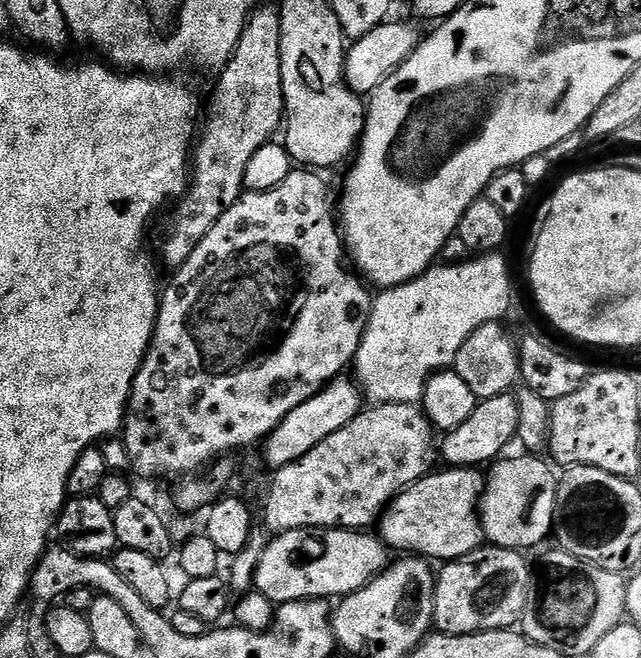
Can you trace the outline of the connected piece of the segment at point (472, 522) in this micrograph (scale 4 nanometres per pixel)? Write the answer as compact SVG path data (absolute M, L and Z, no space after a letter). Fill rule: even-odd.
M451 466L445 467L441 470L433 470L424 476L418 482L414 482L408 489L402 494L398 494L395 500L388 505L384 510L384 515L380 517L378 521L378 535L385 544L388 545L389 549L395 550L396 548L400 551L400 554L415 554L421 558L427 558L429 561L447 562L449 560L457 560L462 558L466 554L470 554L474 550L478 550L485 543L484 539L484 528L480 525L480 497L484 495L484 481L486 479L485 473L481 471L479 467L475 468L453 468Z

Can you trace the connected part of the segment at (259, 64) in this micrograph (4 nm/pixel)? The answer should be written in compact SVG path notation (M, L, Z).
M262 2L251 14L249 14L247 22L244 23L244 29L240 35L238 46L232 51L231 56L228 57L228 62L223 65L219 75L220 74L220 81L217 82L216 89L212 92L212 101L210 101L209 104L207 101L206 104L206 119L202 124L202 135L194 144L194 175L191 177L187 192L180 197L178 203L173 207L177 208L173 210L172 217L168 220L168 229L164 232L164 241L160 244L160 256L169 264L169 269L172 270L184 265L186 258L190 258L190 254L194 254L198 242L202 242L202 238L206 238L206 234L210 234L214 222L218 222L218 218L222 218L222 214L226 214L226 210L230 210L230 206L234 206L240 201L240 197L243 196L246 191L244 179L246 178L246 166L250 163L250 158L254 158L254 153L262 146L269 144L273 137L275 137L272 135L274 135L276 131L276 135L281 131L282 121L286 116L284 111L284 91L282 90L282 22L280 21L280 9L275 3L268 4L268 2Z

